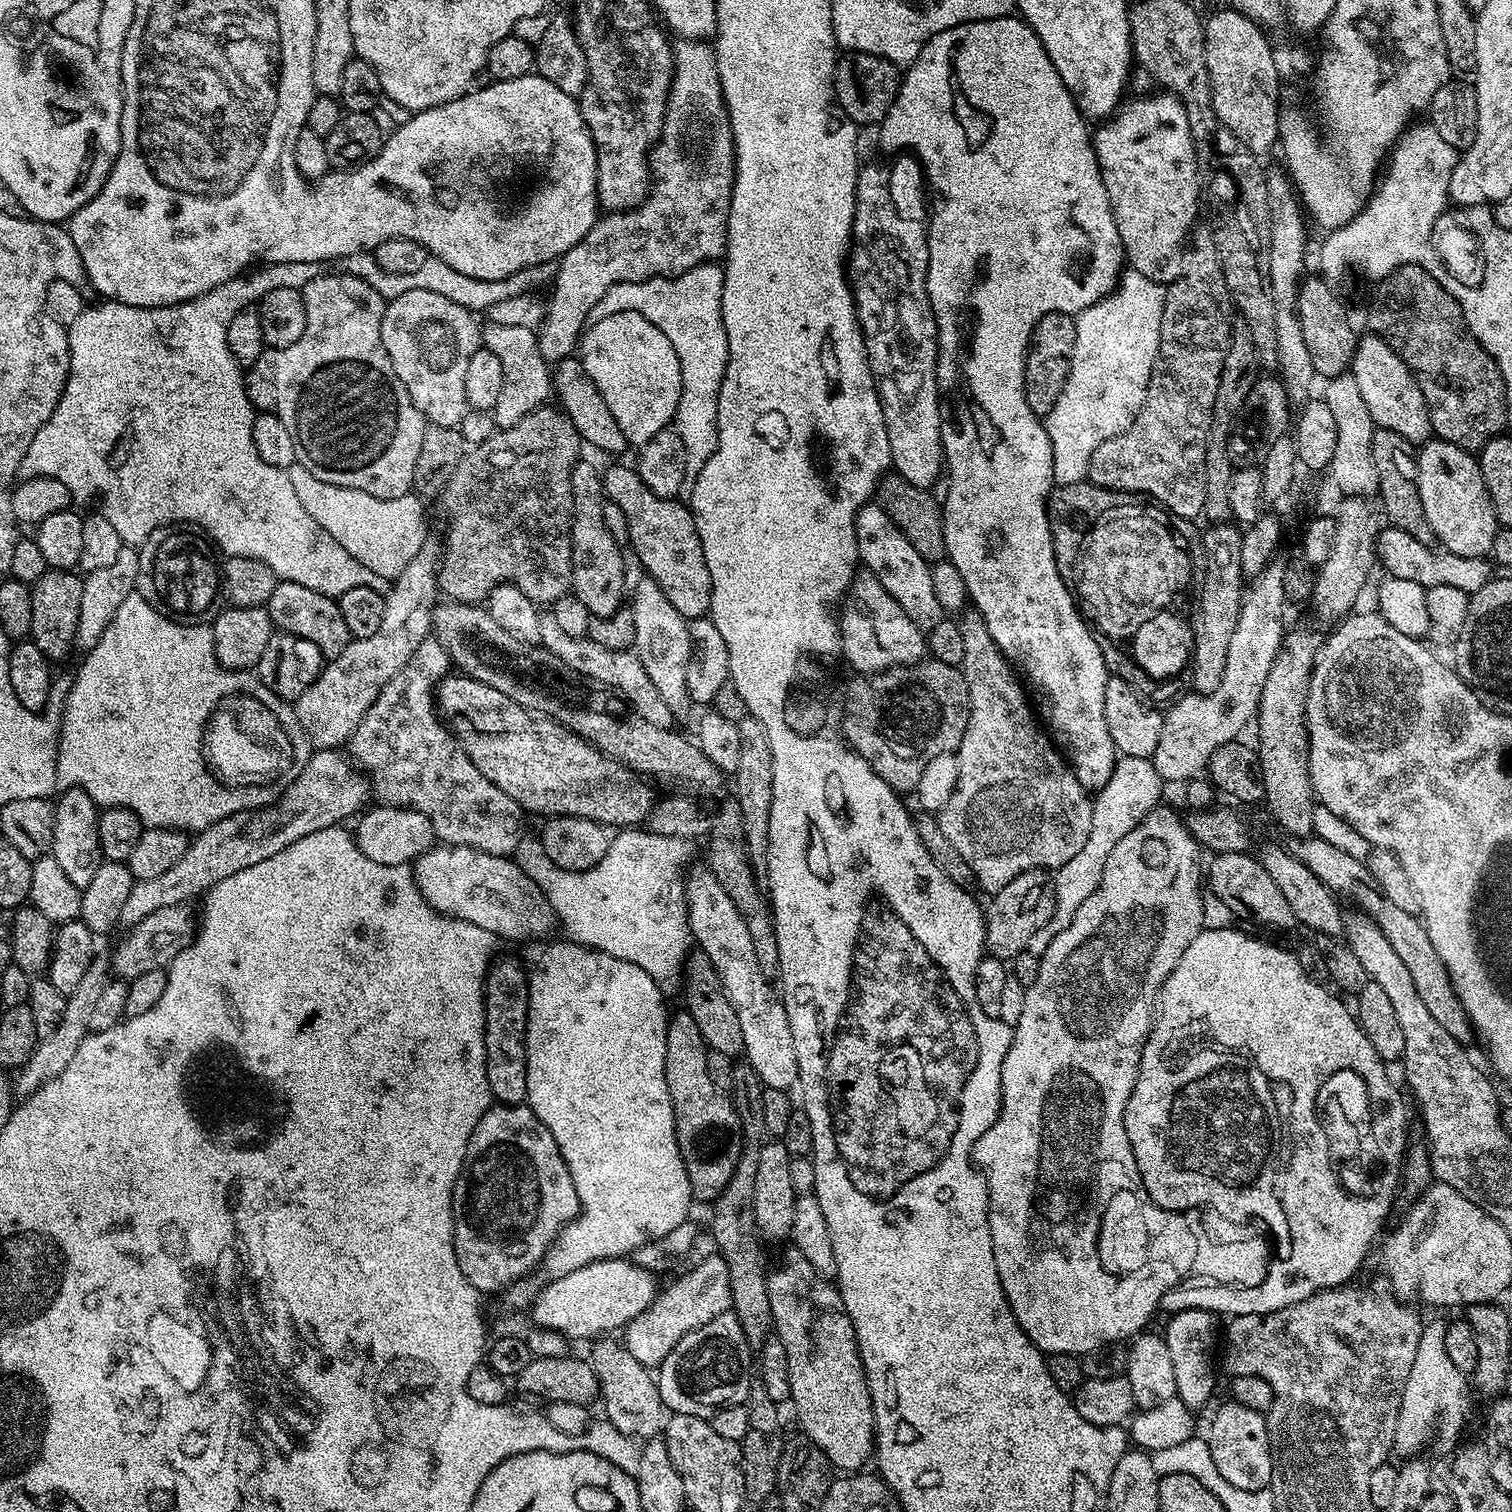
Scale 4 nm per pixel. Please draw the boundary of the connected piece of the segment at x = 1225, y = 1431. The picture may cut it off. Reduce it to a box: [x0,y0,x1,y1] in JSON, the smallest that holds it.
[1206,1402,1272,1490]

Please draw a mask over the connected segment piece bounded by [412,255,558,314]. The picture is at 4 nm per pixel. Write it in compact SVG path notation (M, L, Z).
M429 255L426 262L422 262L419 270L414 270L414 290L434 290L434 294L442 294L442 298L450 298L450 302L458 302L458 306L468 308L473 314L480 314L483 308L492 308L495 304L504 304L507 300L512 300L515 296L524 296L527 292L532 292L535 288L551 285L556 278L556 260L541 260L534 266L526 266L510 278L501 280L479 280L470 278L466 274L458 274L446 262L442 262L437 256Z

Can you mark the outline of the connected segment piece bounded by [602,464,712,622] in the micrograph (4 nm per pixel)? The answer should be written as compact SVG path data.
M612 464L603 469L604 495L621 507L630 526L630 551L640 559L647 577L662 586L662 594L674 605L674 610L691 622L709 615L712 607L712 583L710 570L706 570L706 558L702 554L702 542L698 538L692 509L679 499L658 498L642 482L635 467Z

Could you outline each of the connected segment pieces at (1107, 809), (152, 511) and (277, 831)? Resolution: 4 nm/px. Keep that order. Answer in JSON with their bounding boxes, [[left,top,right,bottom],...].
[[1028,756,1166,957],[19,262,392,598],[120,748,370,926]]

